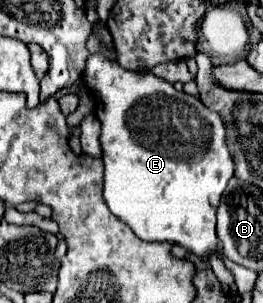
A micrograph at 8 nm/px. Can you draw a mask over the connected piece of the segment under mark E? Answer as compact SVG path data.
M99 20L93 24L93 34L99 38L99 44L103 48L103 52L95 52L89 56L87 60L87 68L85 68L85 74L83 74L83 80L85 84L89 86L97 106L95 106L95 114L101 122L101 150L103 150L103 162L105 162L105 180L103 180L103 198L105 198L105 204L107 208L119 218L123 220L125 224L129 224L129 228L141 238L141 240L159 240L159 242L173 242L173 244L179 244L179 246L185 246L189 248L193 254L199 254L199 256L207 256L211 250L215 250L217 246L217 234L215 234L215 212L217 212L217 206L219 206L219 200L221 200L221 194L229 182L229 178L233 176L233 160L231 160L231 154L229 154L229 148L225 144L225 126L219 118L219 114L211 112L207 106L201 104L199 98L195 96L189 96L185 92L177 92L173 88L173 84L153 76L151 72L131 72L131 70L123 70L117 60L111 60L107 56L107 52L113 50L113 40L111 40L111 34L107 30L105 24L101 24Z

